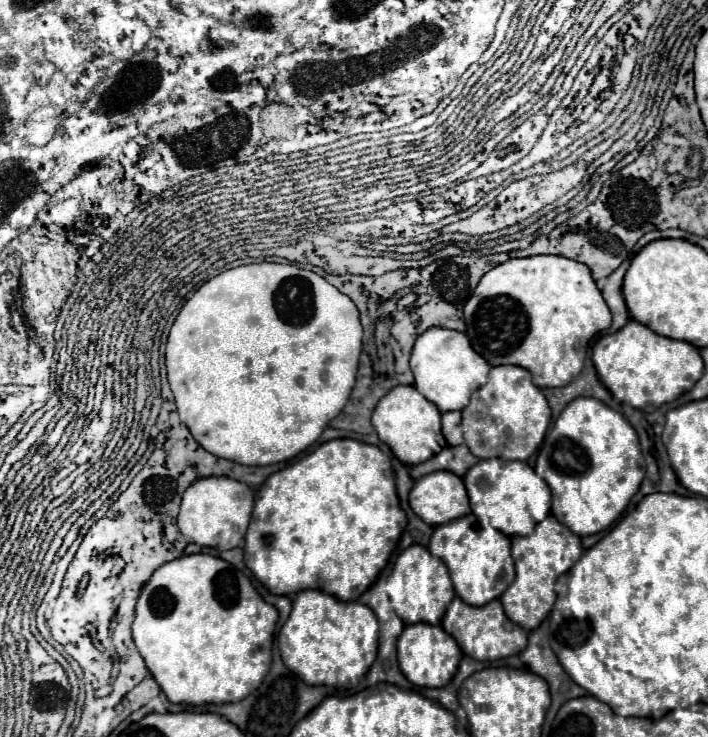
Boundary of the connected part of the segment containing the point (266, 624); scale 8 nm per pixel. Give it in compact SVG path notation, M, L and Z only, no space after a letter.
M211 554L181 556L155 570L143 586L133 622L133 642L145 660L147 670L173 704L227 704L247 698L271 666L273 630L279 618L275 606L267 604L251 586L249 578L229 562Z

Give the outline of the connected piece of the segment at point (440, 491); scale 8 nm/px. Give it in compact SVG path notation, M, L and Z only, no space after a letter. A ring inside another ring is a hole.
M445 470L419 478L409 492L409 504L431 526L447 524L471 512L463 480Z

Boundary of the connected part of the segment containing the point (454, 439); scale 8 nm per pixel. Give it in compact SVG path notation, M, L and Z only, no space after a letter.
M445 412L443 414L443 436L449 442L449 446L461 446L463 444L461 412Z

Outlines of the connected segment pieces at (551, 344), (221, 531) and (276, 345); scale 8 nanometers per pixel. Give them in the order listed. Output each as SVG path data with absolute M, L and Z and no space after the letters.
M531 256L507 260L487 272L465 304L465 322L473 350L491 366L515 364L531 372L535 386L557 388L569 384L581 372L591 338L611 326L611 312L585 264L563 256Z
M225 476L195 480L183 494L177 524L181 534L189 542L217 550L231 550L241 546L251 518L251 510L253 510L253 490L247 488L247 484Z
M275 262L229 268L185 302L169 330L165 362L181 422L213 456L245 466L291 460L307 450L347 404L361 338L355 304L315 272Z

